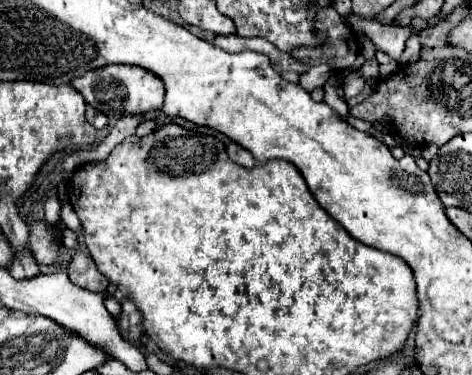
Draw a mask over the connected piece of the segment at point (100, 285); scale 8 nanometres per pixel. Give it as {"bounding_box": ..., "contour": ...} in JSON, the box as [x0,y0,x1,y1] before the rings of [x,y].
{"bounding_box":[68,251,108,291],"contour":[[[76,251],[72,255],[72,261],[68,265],[68,277],[72,283],[88,291],[106,291],[108,287],[108,279],[96,269],[94,261],[84,251]]]}

